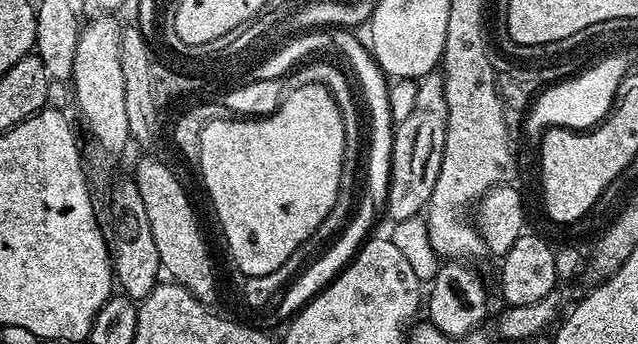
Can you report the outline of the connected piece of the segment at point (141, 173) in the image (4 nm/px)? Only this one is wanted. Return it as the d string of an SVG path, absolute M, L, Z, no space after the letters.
M153 155L143 156L131 175L137 181L139 197L143 197L147 221L151 221L151 237L155 237L155 249L159 249L164 274L189 290L200 303L212 304L217 295L217 275L213 272L213 259L209 256L205 235L197 224L197 215L184 185L163 160Z

